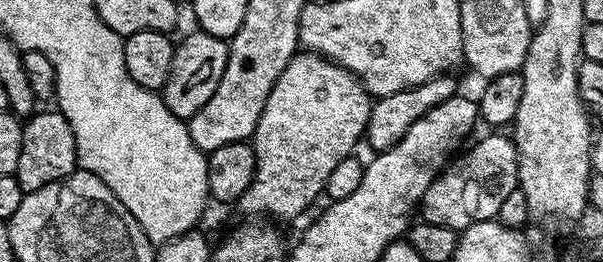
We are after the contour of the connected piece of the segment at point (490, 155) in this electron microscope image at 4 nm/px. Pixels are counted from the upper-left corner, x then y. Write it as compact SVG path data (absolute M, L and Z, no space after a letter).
M509 135L486 136L468 148L428 186L420 205L425 223L461 230L476 222L493 220L508 194L519 191L518 151Z

